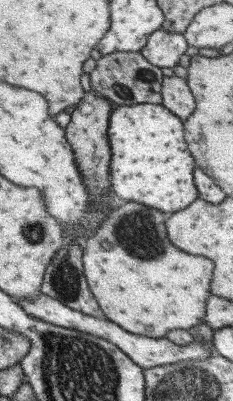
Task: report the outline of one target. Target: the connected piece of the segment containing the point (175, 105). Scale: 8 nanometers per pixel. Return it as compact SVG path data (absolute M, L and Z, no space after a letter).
M163 76L160 94L161 105L182 121L194 111L195 102L184 78Z

